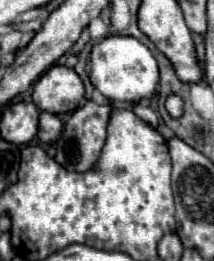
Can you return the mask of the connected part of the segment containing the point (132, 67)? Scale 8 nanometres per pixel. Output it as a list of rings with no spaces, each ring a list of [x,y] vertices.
[[[110,35],[102,41],[98,41],[94,47],[92,47],[92,53],[90,53],[90,81],[92,85],[102,93],[106,95],[112,103],[138,103],[140,99],[150,99],[156,91],[156,85],[158,85],[158,63],[154,59],[154,55],[150,53],[150,49],[140,43],[138,39],[134,37],[122,37],[122,35]]]

